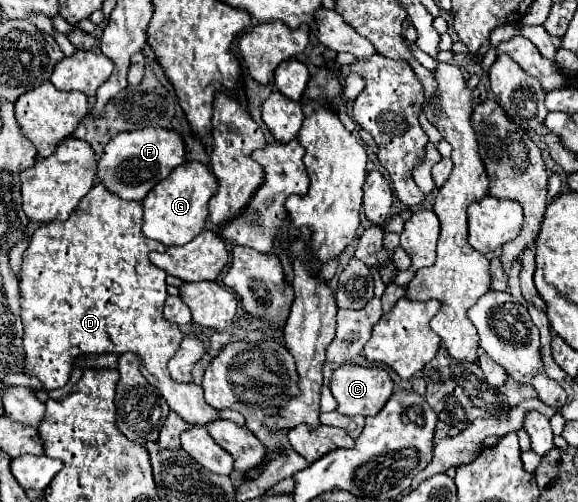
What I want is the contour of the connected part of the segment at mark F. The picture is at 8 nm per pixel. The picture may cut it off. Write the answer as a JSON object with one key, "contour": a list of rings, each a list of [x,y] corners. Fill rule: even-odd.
{"contour":[[[151,126],[143,130],[123,132],[105,146],[103,156],[97,162],[99,180],[125,200],[143,200],[147,192],[169,176],[169,172],[185,162],[185,142],[177,130]]]}

